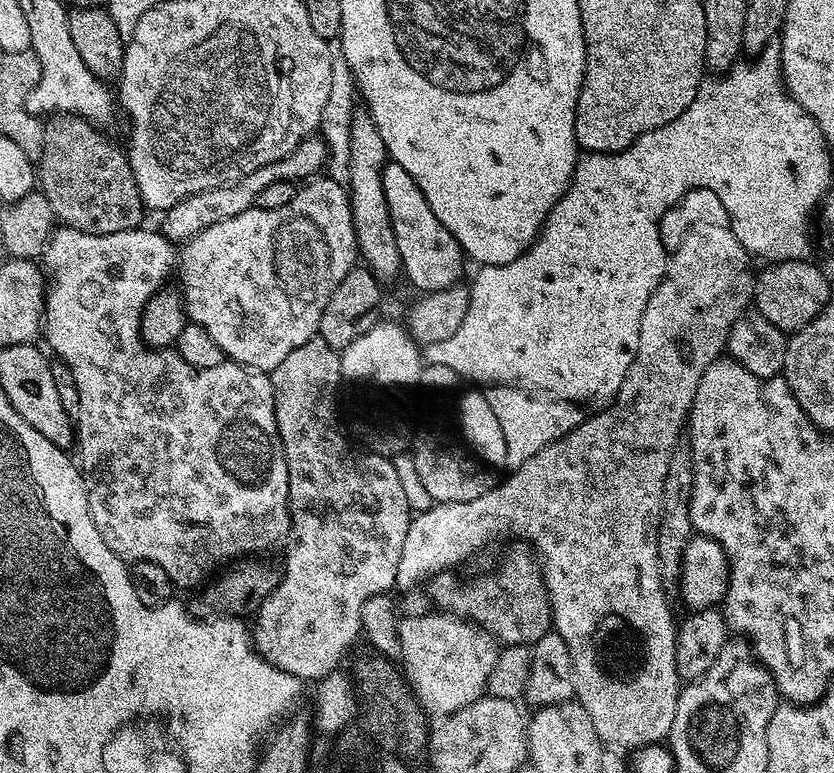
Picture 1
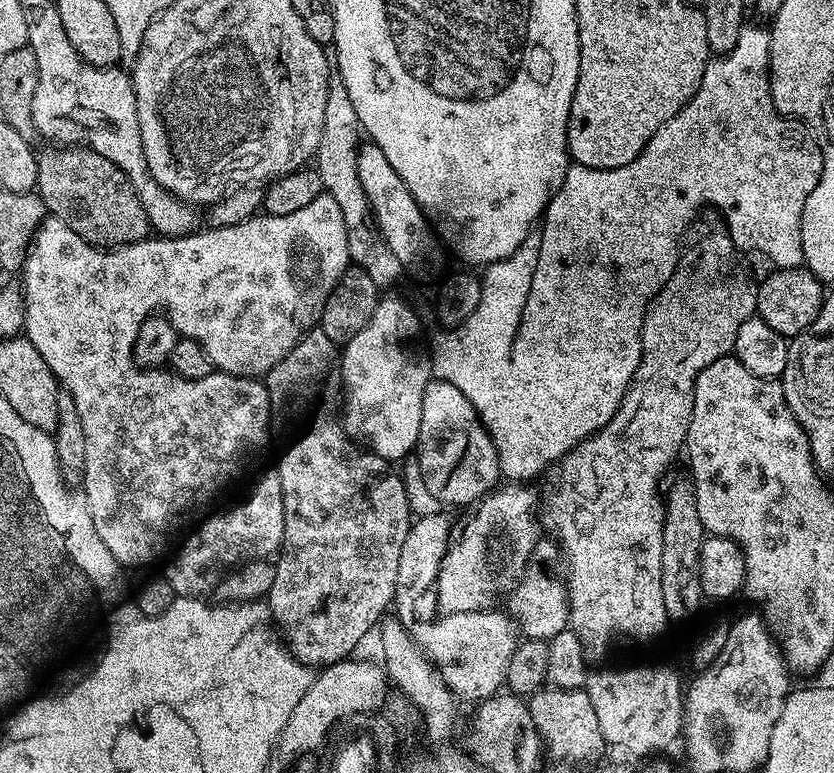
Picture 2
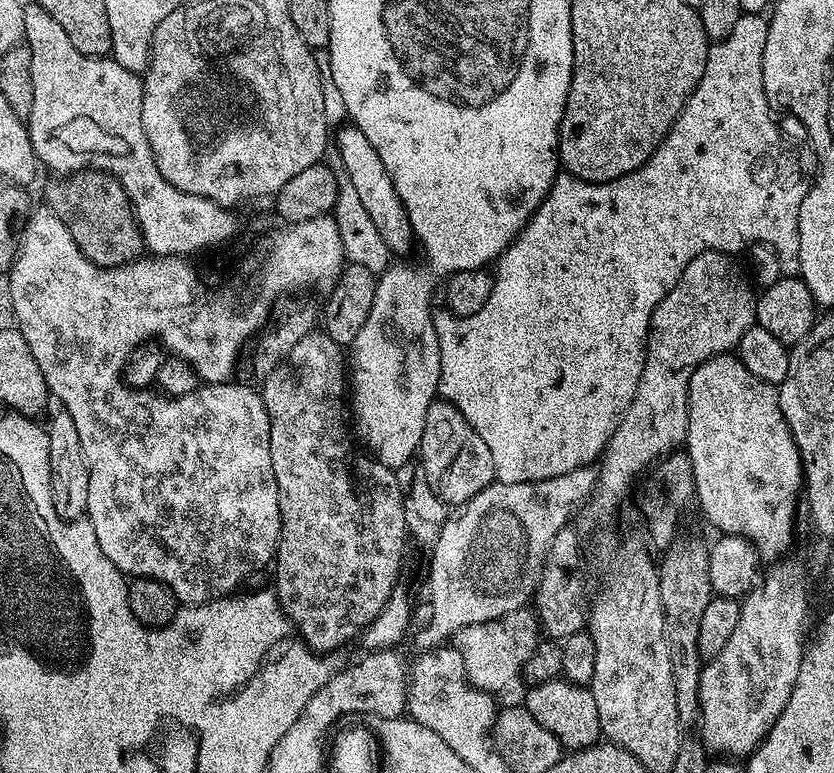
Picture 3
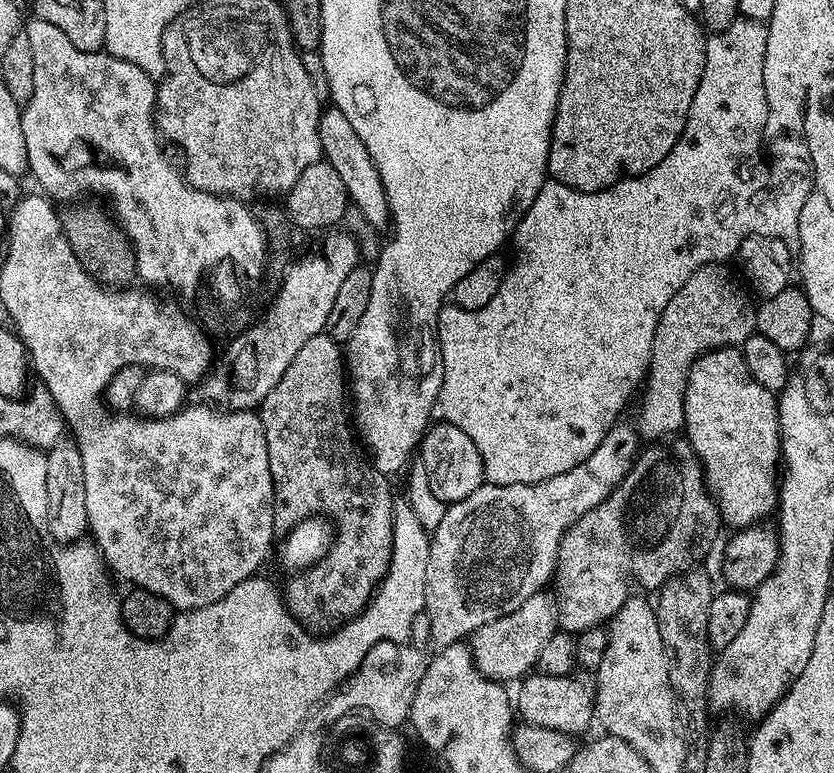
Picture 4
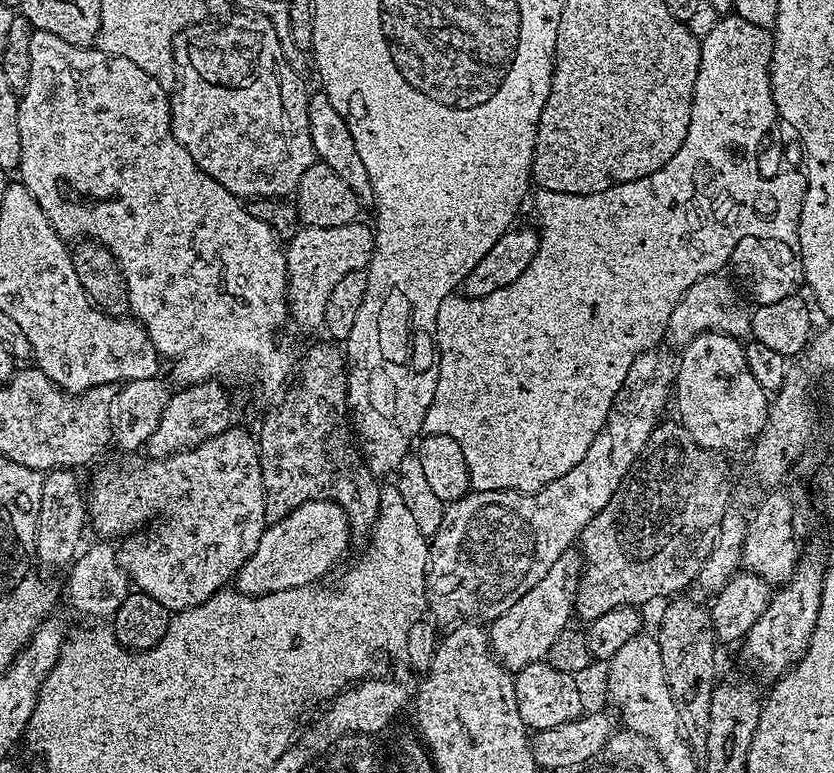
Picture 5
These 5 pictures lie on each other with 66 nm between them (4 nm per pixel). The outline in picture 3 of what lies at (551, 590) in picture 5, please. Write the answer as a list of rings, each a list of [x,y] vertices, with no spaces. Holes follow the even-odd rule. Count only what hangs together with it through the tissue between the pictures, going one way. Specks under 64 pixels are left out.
[[[525,606],[506,614],[503,620],[478,622],[474,626],[466,626],[456,633],[454,647],[460,653],[469,682],[481,692],[499,694],[515,676],[517,679],[523,673],[526,658],[534,654],[541,639],[540,621],[535,611]]]

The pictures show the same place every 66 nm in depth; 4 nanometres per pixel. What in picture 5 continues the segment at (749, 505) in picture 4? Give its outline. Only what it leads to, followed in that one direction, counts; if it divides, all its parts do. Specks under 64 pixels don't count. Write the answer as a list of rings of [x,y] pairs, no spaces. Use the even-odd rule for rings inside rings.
[[[703,332],[683,345],[681,352],[676,365],[674,408],[676,404],[675,415],[690,438],[713,454],[751,445],[768,421],[770,396],[750,374],[744,344],[725,332]]]

